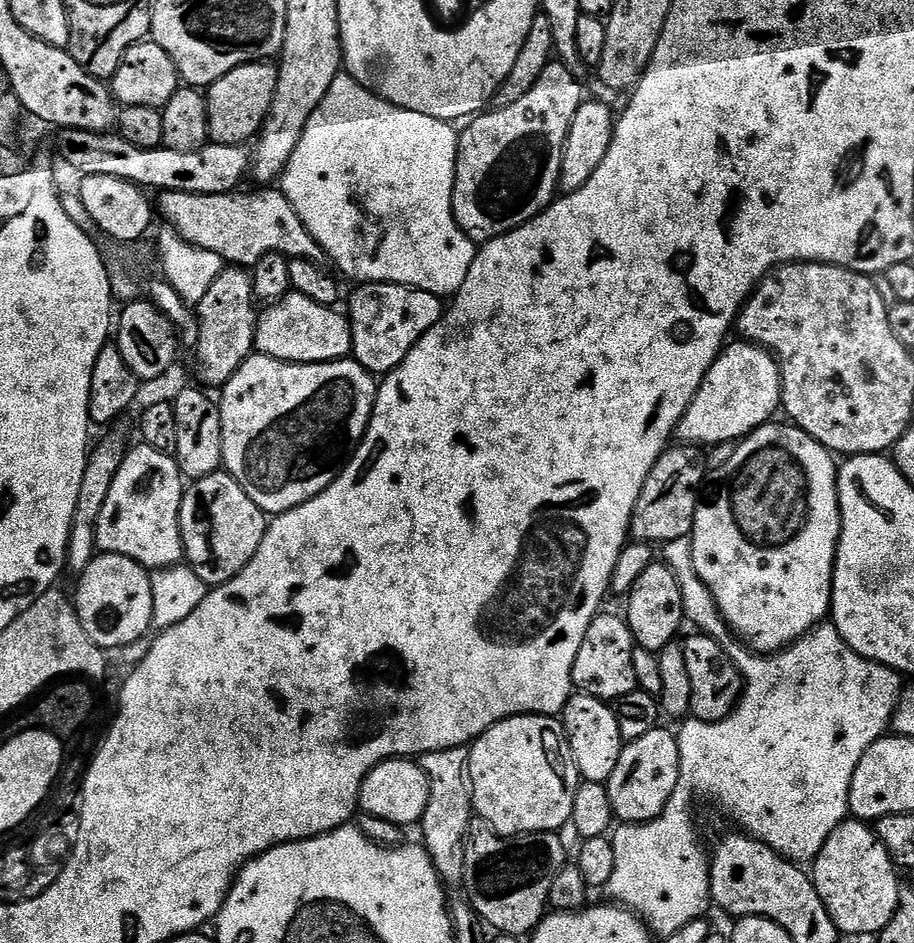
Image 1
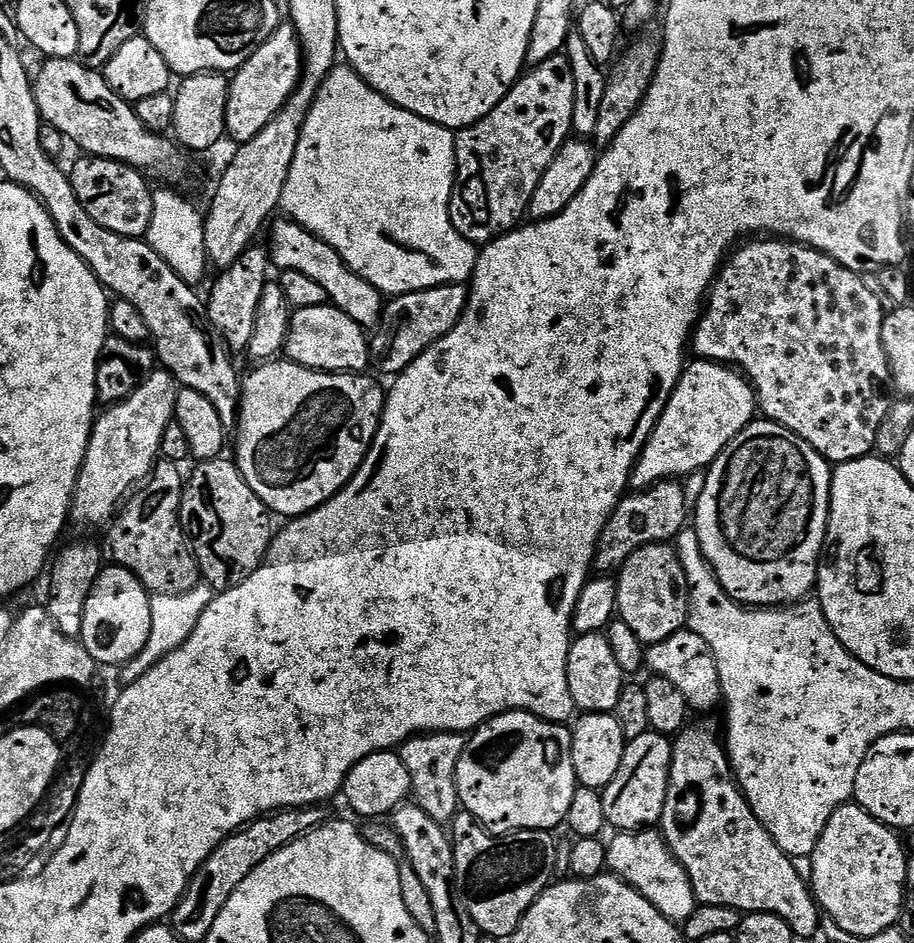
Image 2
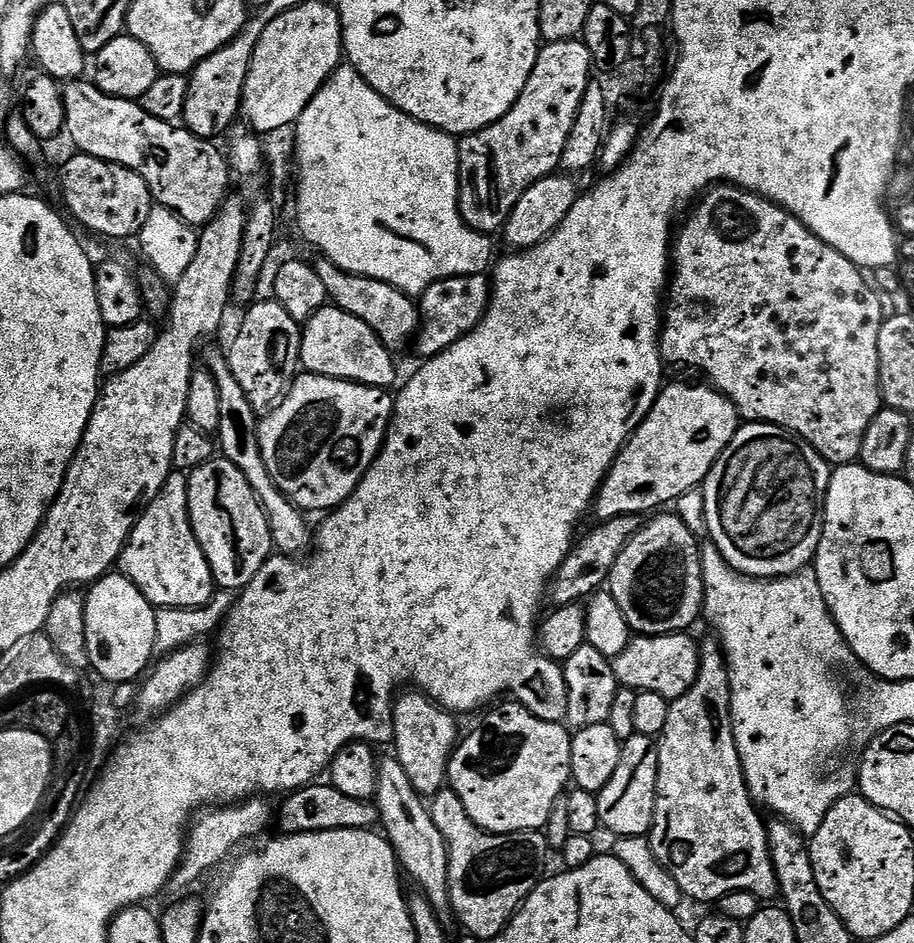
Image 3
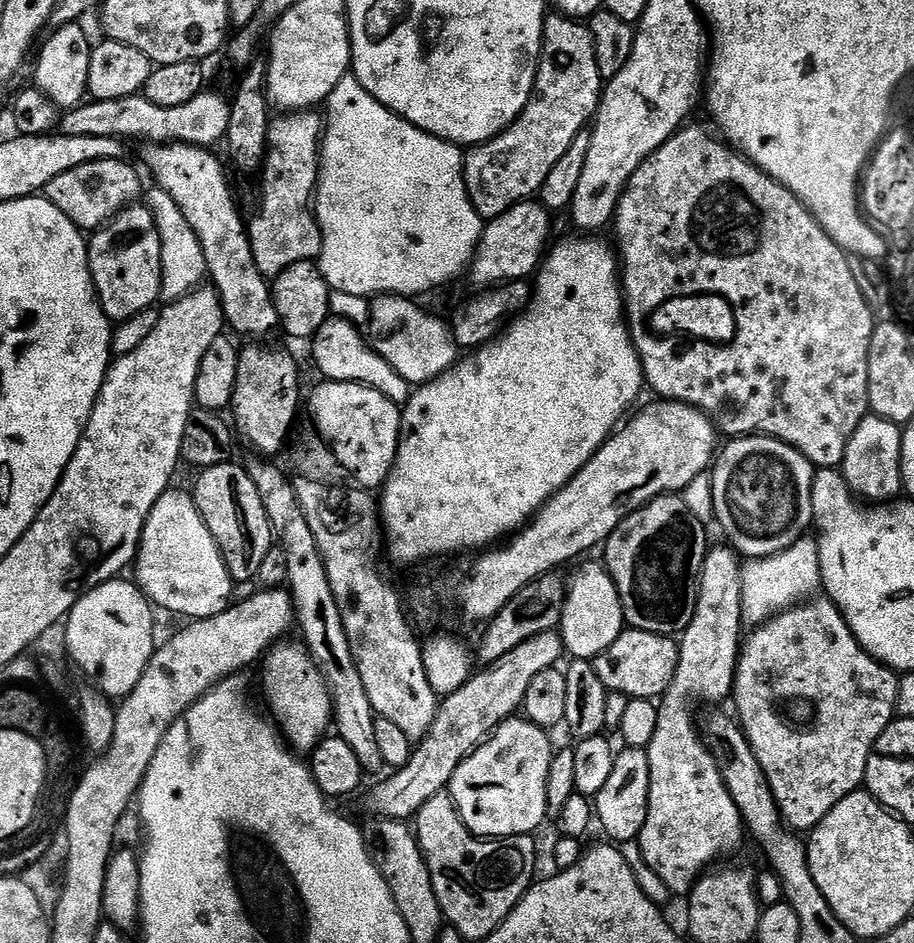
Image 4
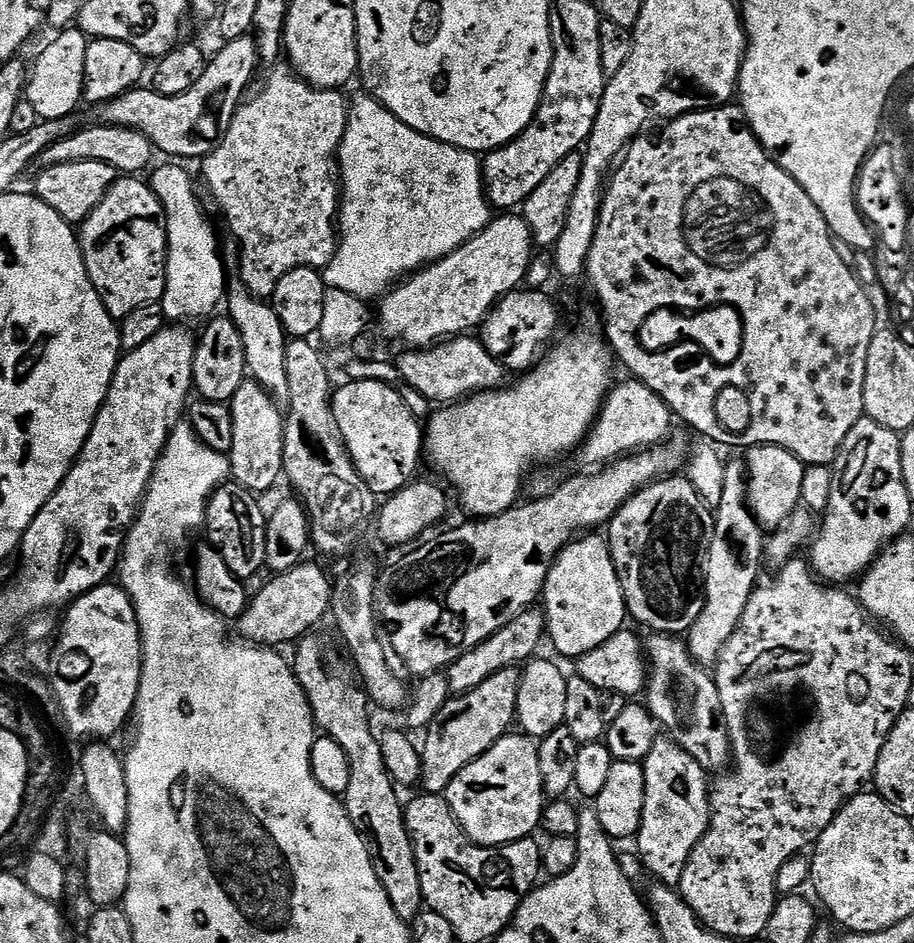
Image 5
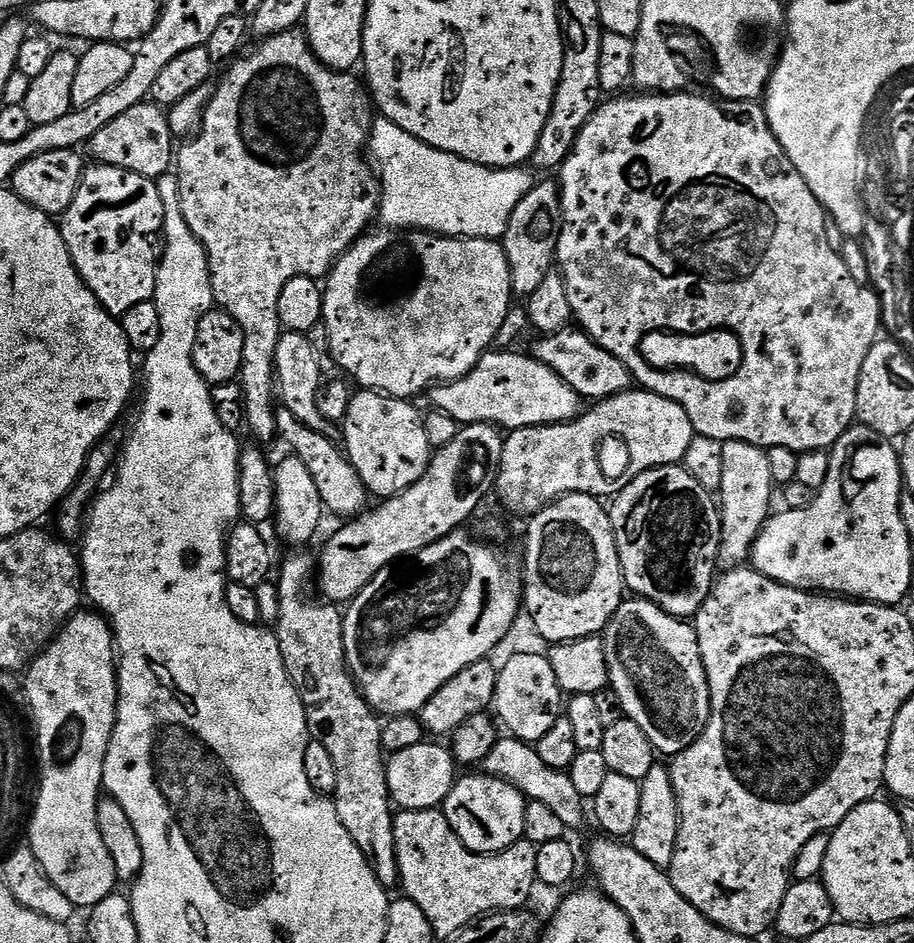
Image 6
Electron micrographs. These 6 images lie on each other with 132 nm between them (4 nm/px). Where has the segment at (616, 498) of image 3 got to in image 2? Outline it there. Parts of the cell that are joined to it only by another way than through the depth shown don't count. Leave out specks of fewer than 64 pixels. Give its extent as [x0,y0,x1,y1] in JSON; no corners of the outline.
[631,359,758,488]

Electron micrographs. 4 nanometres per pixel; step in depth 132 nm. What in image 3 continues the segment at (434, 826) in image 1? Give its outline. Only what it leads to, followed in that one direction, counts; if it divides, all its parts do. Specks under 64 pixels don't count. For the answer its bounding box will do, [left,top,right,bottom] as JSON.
[391,690,458,797]

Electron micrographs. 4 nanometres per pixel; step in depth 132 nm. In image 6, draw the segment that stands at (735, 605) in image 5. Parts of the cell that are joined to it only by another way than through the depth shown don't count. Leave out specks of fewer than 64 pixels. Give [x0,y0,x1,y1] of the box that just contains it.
[718,440,772,566]

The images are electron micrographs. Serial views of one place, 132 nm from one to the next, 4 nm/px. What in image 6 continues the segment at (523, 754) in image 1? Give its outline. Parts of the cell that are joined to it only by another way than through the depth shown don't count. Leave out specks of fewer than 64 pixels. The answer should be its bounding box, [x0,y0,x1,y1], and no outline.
[442,775,528,854]

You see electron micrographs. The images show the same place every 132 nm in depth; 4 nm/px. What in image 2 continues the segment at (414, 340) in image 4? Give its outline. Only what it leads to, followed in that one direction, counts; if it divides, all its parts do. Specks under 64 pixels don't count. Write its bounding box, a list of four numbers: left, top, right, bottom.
[266,218,386,330]

